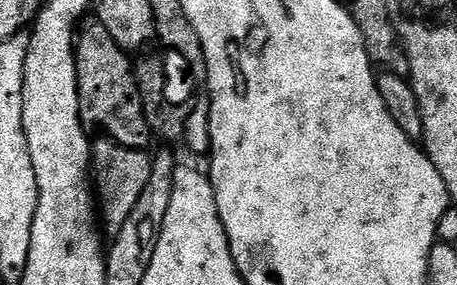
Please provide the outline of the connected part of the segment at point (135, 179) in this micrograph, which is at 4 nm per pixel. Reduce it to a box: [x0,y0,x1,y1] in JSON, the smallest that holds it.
[90,137,152,233]

